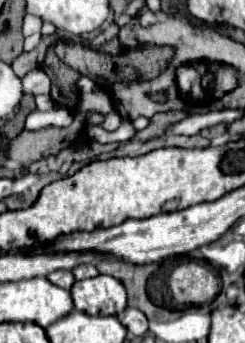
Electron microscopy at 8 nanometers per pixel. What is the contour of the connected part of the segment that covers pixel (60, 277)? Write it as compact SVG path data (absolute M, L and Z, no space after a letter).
M57 270L57 272L49 274L47 278L49 278L53 284L57 284L57 286L61 286L61 288L65 288L65 290L71 290L71 286L75 284L75 278L73 278L73 272L71 272L71 270Z

